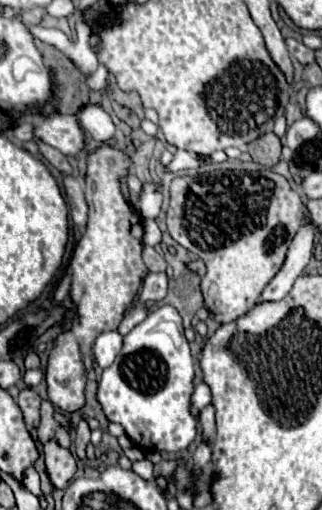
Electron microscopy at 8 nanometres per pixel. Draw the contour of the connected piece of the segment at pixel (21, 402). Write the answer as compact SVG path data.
M22 389L18 395L18 407L22 409L28 427L38 427L40 423L40 397L32 389Z

